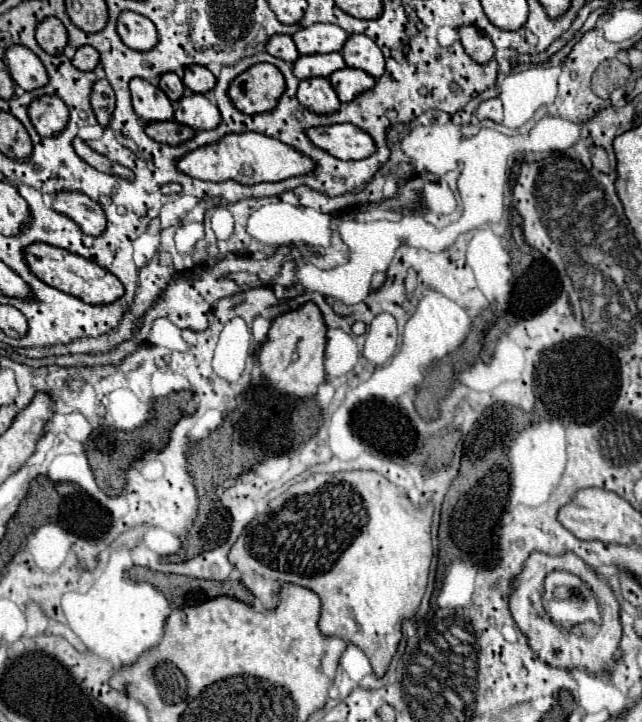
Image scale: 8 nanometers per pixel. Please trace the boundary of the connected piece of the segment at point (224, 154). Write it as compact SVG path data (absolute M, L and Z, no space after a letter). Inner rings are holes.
M244 132L244 134L224 136L218 144L210 144L206 148L198 148L190 152L182 160L178 160L178 170L200 180L212 180L212 182L234 180L240 184L260 184L260 182L280 182L292 176L312 174L316 170L316 164L306 154L298 152L296 148L276 138L270 138L258 132ZM246 164L254 168L252 176L240 176L240 168Z

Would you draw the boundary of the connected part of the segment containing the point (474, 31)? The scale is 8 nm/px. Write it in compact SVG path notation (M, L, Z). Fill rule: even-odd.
M462 26L462 28L458 28L458 32L460 32L460 42L462 42L466 54L474 62L488 64L494 58L496 48L484 32L478 32L478 28L470 28L470 26Z

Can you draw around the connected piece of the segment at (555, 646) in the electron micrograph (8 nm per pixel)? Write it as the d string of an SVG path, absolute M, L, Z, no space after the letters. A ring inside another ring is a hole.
M534 552L534 556L530 556L526 560L518 580L514 580L514 590L510 596L510 612L512 612L514 622L522 630L522 634L528 638L528 644L536 652L536 656L554 668L564 668L564 670L576 668L576 670L584 670L588 674L600 674L612 664L612 660L618 652L618 644L622 638L620 604L618 604L612 588L608 586L608 582L602 580L592 568L586 568L586 564L582 564L582 560L578 560L578 556L574 556L572 552L568 552L566 556L546 556L542 552ZM554 570L566 570L566 572L582 578L584 584L594 592L600 614L602 614L602 624L594 626L594 638L580 638L578 634L574 634L574 630L564 630L564 628L556 626L550 620L548 612L544 610L544 604L542 604L544 578Z

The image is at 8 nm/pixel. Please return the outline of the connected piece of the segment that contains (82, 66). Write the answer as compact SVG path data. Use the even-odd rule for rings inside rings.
M82 46L82 48L78 48L72 64L78 70L94 70L100 64L100 54L92 46Z

